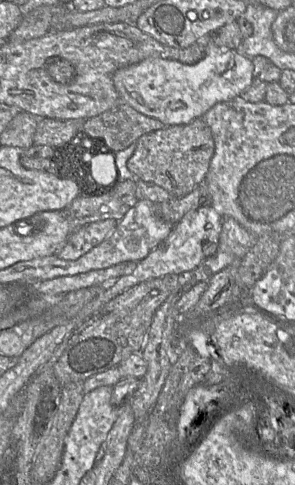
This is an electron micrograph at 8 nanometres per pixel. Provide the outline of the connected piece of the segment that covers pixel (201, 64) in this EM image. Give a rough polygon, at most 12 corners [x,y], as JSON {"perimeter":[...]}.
{"perimeter":[[207,39],[194,65],[118,69],[121,102],[165,126],[240,96],[252,58]]}

